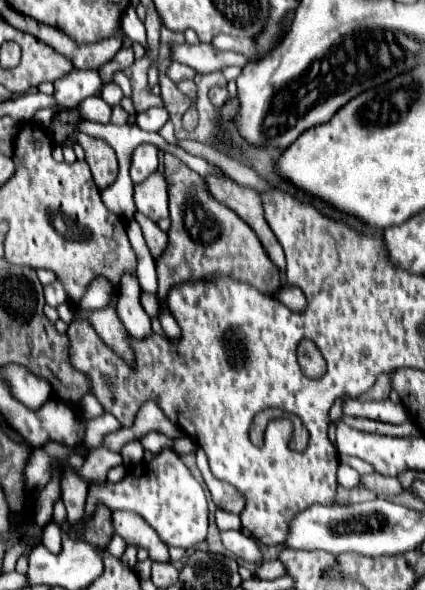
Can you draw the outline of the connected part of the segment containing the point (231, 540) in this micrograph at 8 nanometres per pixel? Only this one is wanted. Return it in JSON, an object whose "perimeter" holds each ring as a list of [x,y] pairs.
{"perimeter":[[[238,530],[220,532],[220,538],[222,538],[222,544],[234,556],[240,556],[242,560],[248,560],[248,562],[260,562],[262,560],[262,554],[260,554],[258,544],[256,544],[254,538],[248,538],[242,532],[238,532]]]}

